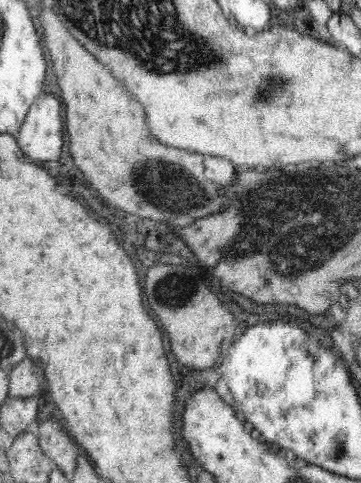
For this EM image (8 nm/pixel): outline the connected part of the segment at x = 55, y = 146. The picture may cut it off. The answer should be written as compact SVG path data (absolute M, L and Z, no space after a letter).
M42 93L30 106L17 142L30 158L38 162L58 160L64 146L64 126L60 100L50 93Z

